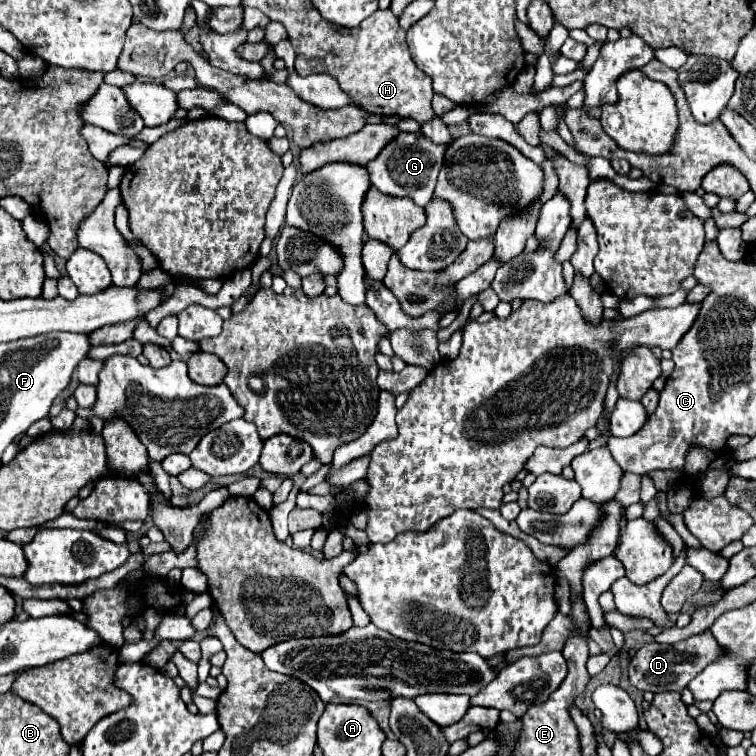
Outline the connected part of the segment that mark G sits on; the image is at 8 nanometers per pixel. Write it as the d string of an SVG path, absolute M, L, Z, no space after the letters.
M422 131L398 133L398 137L386 143L382 153L378 153L378 157L366 165L366 169L378 191L394 197L410 197L416 205L426 205L434 195L434 185L442 169L442 153L446 153L446 149L448 145L434 145Z

